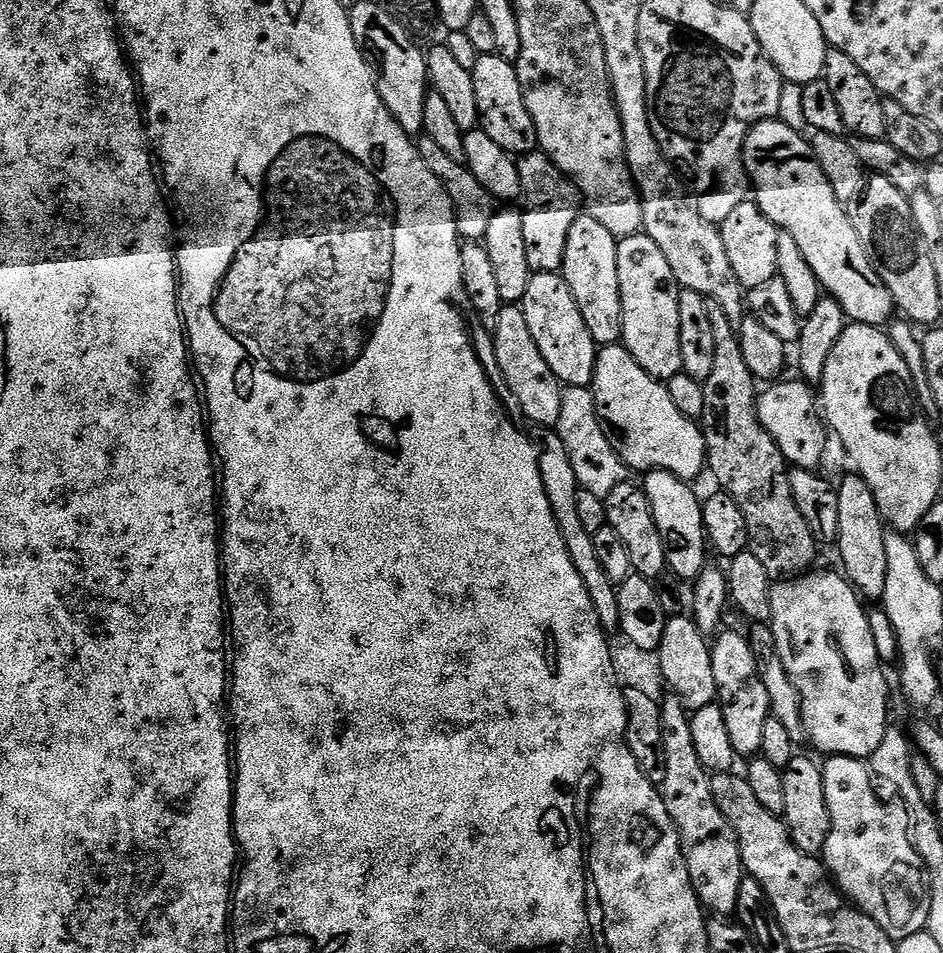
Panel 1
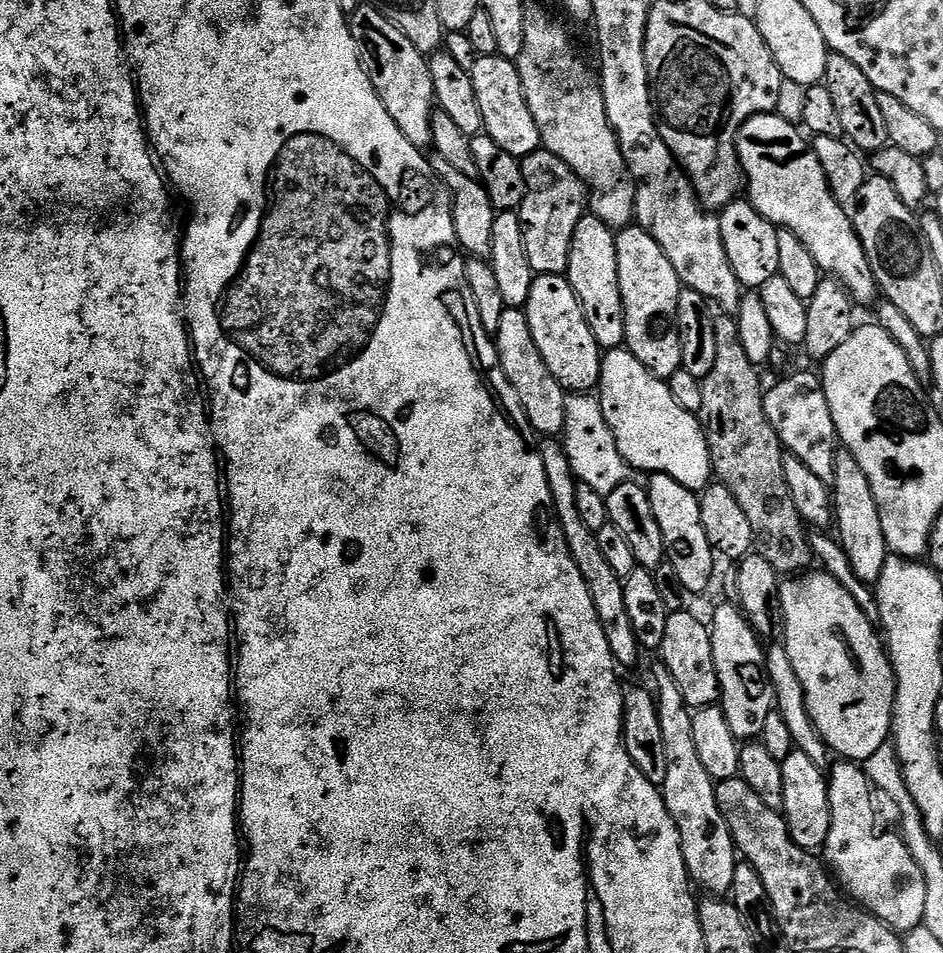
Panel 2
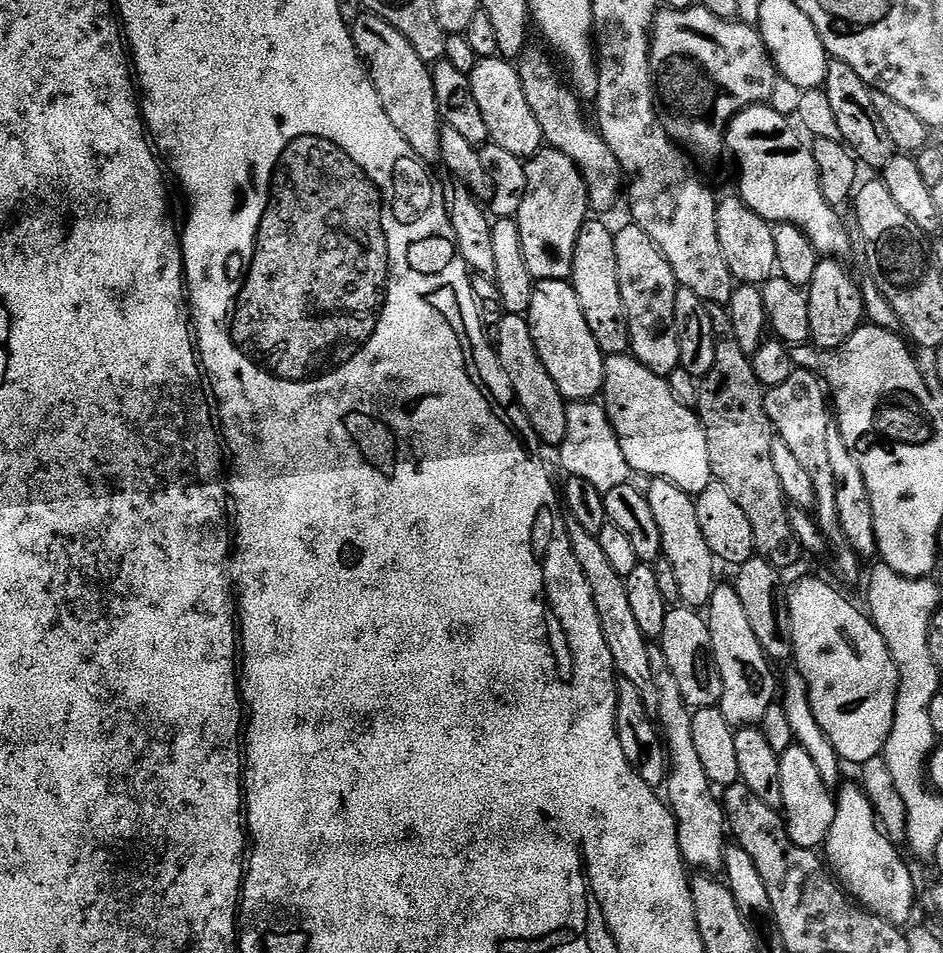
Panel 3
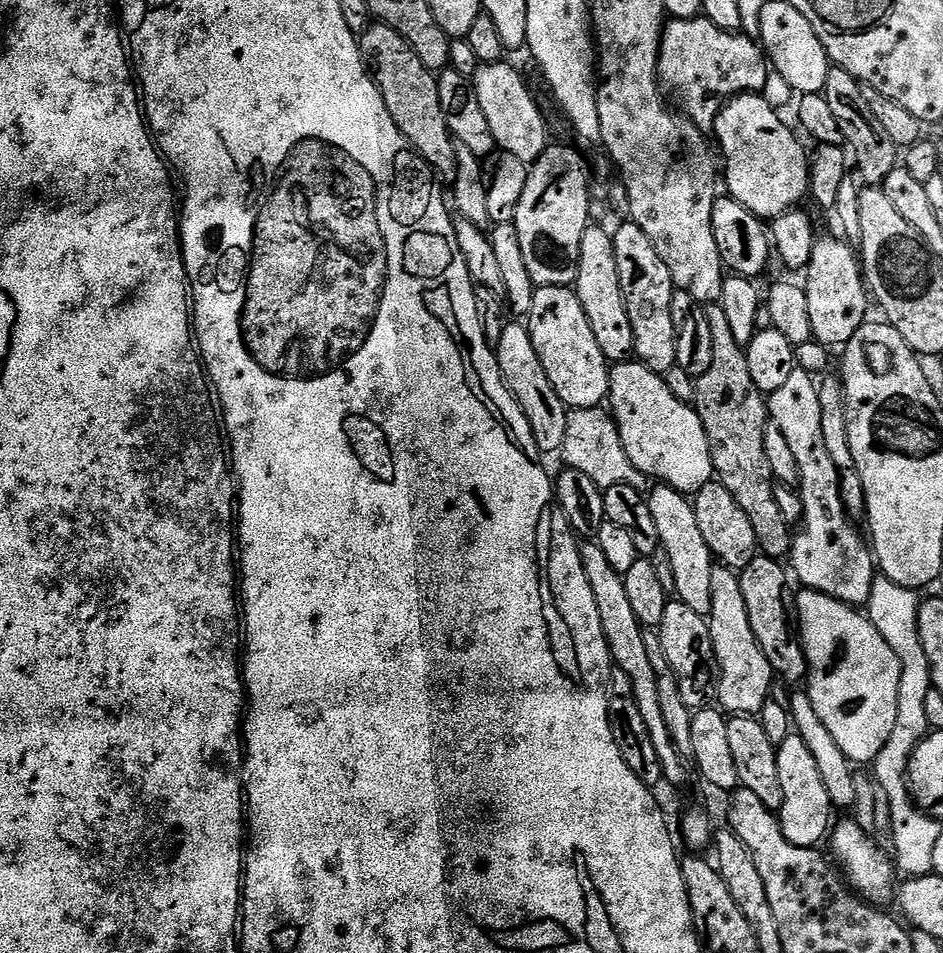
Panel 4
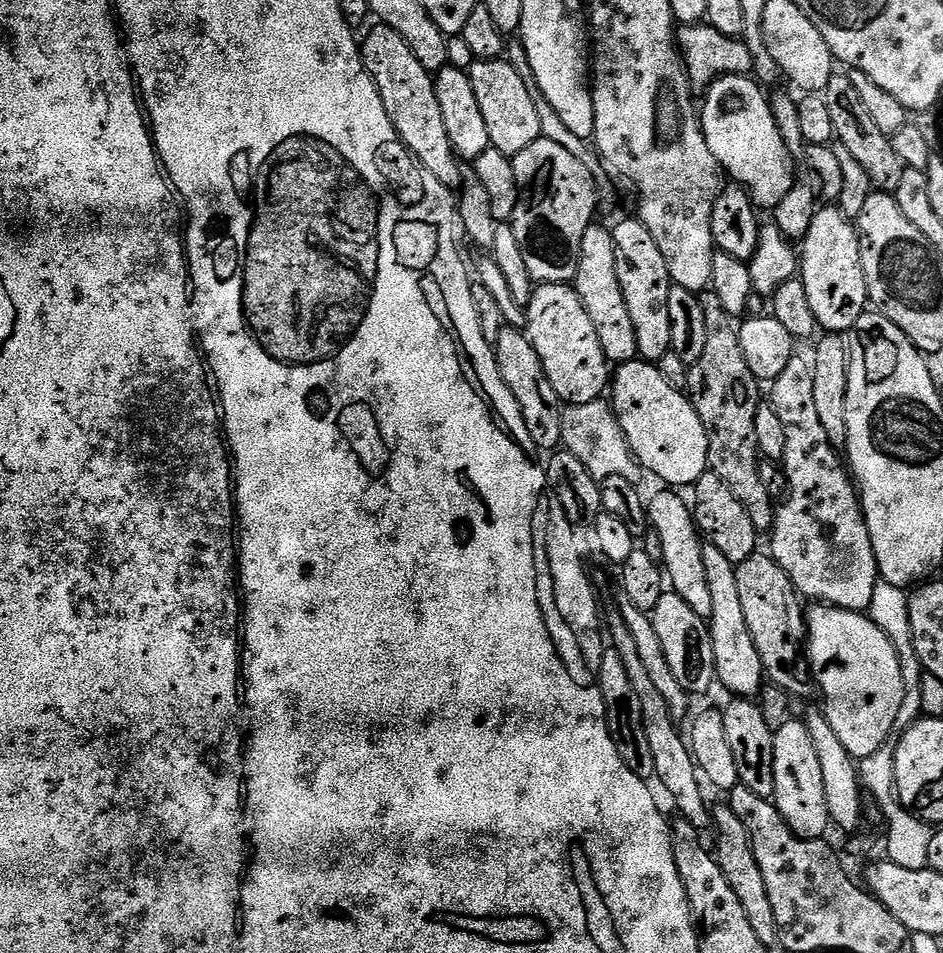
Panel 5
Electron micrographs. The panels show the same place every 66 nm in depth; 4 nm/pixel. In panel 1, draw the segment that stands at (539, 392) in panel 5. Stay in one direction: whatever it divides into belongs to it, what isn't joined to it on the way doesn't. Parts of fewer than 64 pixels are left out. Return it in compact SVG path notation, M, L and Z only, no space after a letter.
M506 306L502 314L498 314L498 326L491 337L498 370L502 370L502 378L506 378L508 392L514 394L523 419L533 420L533 425L542 428L555 429L558 414L562 414L564 388L546 358L542 358L542 350L538 350L538 342L534 342L534 334L530 334L523 307Z

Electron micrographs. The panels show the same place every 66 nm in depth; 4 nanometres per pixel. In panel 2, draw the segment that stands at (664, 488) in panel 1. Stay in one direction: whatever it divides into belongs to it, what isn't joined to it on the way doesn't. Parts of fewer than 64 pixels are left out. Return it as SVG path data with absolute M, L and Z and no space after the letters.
M661 472L655 473L647 481L646 487L654 518L658 518L658 527L662 529L662 542L667 567L672 567L676 580L688 592L704 592L712 584L712 567L718 563L710 542L706 542L706 530L702 530L702 510L700 497L682 482L674 482Z

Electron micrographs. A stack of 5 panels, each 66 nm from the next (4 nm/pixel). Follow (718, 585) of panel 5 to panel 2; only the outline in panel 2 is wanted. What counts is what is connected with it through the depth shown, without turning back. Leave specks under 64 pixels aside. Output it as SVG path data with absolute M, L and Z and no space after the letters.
M735 603L720 604L710 619L712 649L714 650L714 666L720 683L720 699L726 722L730 722L730 730L734 730L736 739L741 742L755 741L762 734L762 726L766 726L766 718L776 707L774 686L768 677L766 648L761 637L748 625L748 619Z

